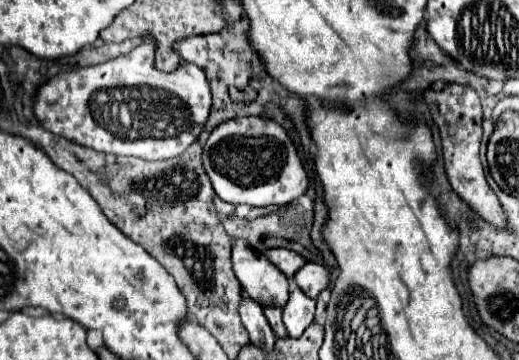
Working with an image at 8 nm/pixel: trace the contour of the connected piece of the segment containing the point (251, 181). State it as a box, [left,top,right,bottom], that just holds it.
[203,116,309,206]

